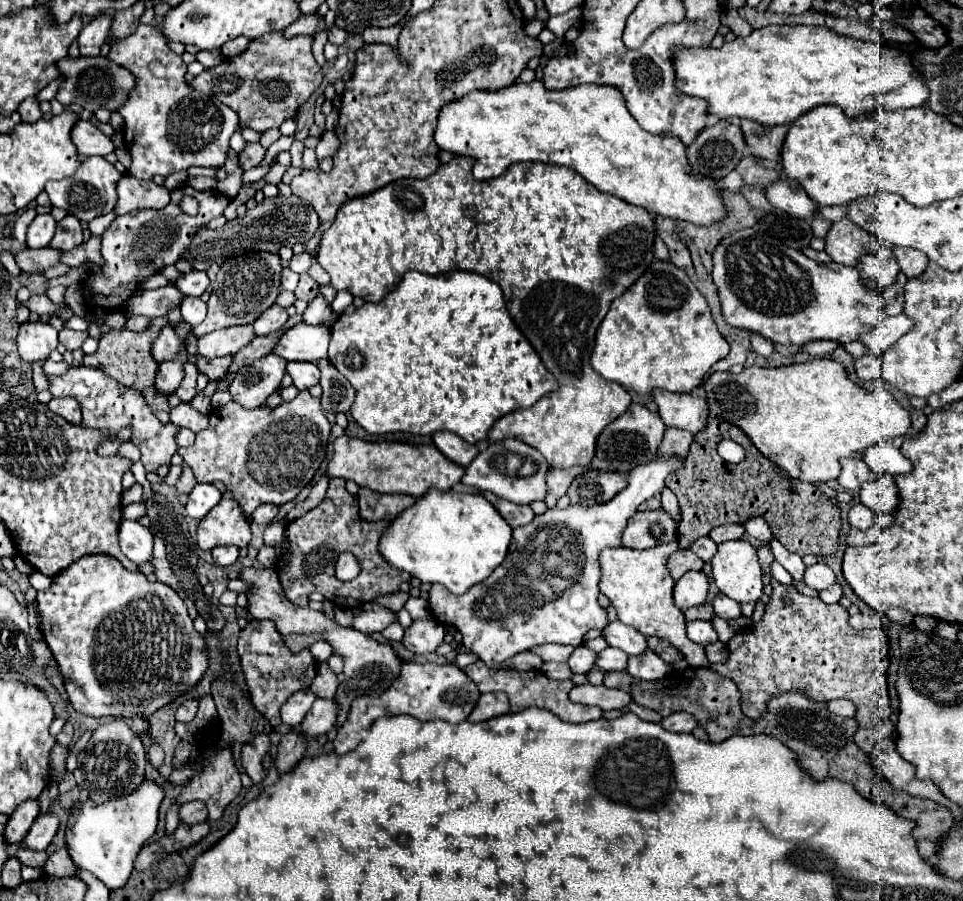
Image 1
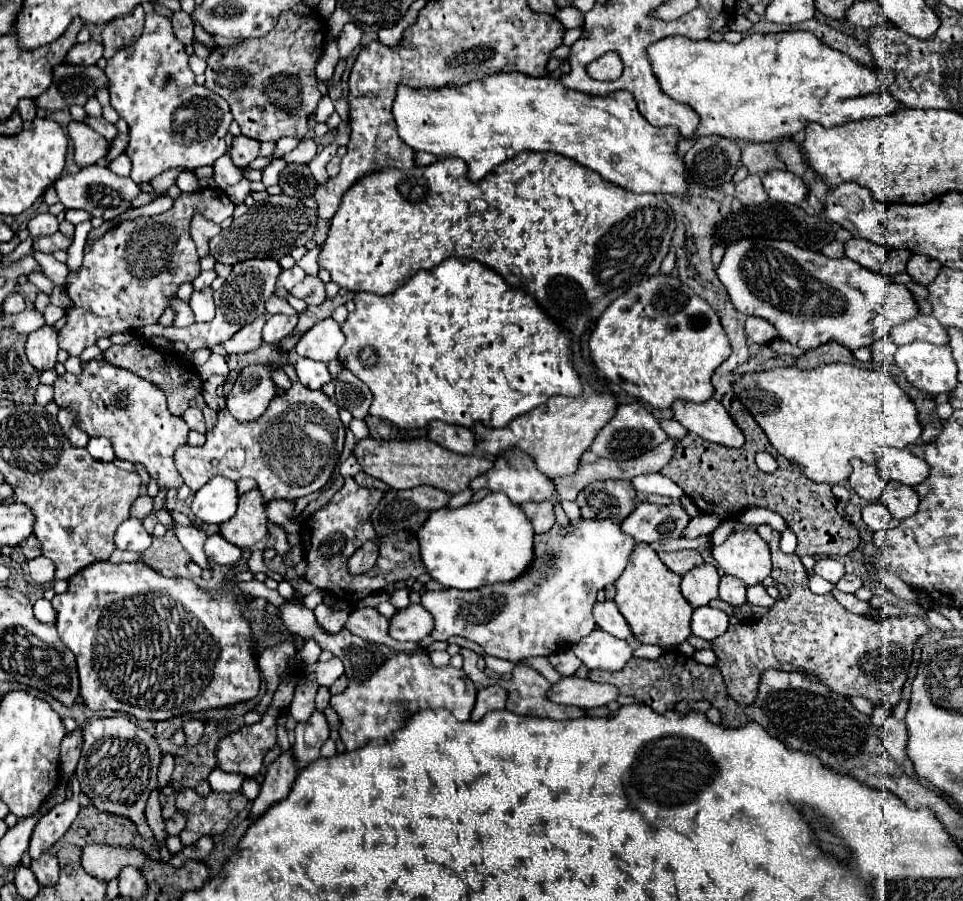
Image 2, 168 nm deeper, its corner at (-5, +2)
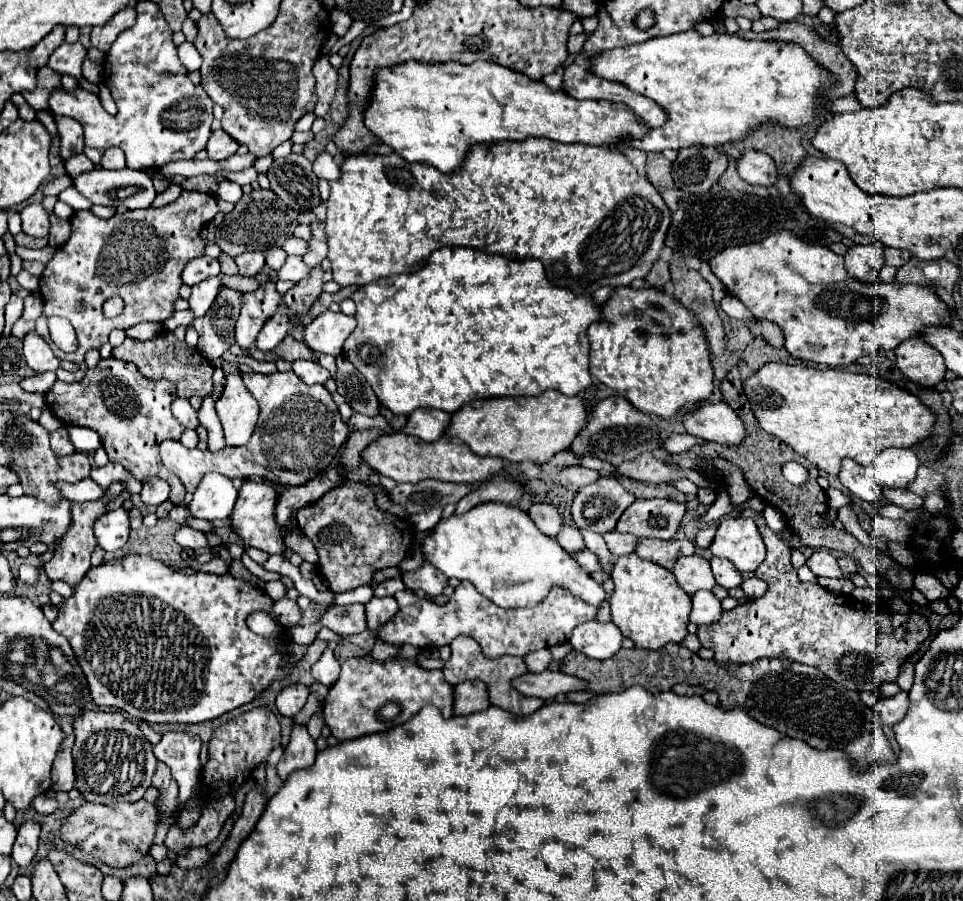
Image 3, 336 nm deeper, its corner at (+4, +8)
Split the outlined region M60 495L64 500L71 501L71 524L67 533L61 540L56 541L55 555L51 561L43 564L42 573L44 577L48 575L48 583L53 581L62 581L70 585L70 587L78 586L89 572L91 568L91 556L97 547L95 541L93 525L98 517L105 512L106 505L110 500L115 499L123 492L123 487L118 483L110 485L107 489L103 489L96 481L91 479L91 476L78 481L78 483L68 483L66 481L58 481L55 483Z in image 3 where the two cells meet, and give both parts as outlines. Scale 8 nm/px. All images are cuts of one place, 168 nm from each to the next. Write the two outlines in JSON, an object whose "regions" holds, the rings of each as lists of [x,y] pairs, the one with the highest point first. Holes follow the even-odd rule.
{"regions":[[[[91,476],[78,481],[78,483],[58,481],[55,485],[64,500],[79,504],[103,500],[107,492],[107,489],[98,485],[96,481],[91,479]]],[[[114,483],[107,488],[106,496],[103,500],[80,504],[71,502],[72,521],[70,528],[61,540],[56,541],[56,551],[53,559],[48,561],[48,563],[43,564],[42,573],[44,577],[48,575],[48,580],[46,580],[48,583],[62,581],[67,583],[67,585],[70,585],[70,587],[78,586],[78,583],[82,581],[83,577],[86,576],[86,572],[89,572],[89,569],[91,568],[90,557],[92,556],[95,547],[97,547],[93,532],[94,521],[105,512],[107,503],[109,503],[110,500],[115,499],[122,492],[123,487],[118,483]]]]}

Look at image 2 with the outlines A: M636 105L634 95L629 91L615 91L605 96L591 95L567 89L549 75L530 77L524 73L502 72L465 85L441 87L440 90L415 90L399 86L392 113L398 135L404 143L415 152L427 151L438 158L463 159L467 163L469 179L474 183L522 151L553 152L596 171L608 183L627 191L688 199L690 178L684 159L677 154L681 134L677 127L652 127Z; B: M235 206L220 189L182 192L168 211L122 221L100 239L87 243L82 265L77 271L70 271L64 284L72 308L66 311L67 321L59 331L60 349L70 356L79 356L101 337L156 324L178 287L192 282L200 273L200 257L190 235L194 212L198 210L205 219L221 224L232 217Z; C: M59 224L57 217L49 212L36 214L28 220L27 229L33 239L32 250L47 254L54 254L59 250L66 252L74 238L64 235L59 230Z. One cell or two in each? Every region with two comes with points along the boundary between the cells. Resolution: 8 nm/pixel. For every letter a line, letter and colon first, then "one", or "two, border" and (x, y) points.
A: one
B: one
C: two, border (60, 230), (50, 235), (36, 237), (33, 240)

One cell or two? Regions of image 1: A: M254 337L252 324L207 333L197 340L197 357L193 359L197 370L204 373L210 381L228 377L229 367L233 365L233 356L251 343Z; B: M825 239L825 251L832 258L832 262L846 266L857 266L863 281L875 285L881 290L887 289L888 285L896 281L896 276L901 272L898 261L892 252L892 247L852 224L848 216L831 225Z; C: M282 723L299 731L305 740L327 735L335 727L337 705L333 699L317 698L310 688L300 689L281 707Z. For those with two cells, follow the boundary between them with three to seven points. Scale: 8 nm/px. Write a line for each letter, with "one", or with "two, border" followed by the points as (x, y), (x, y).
A: two, border (197, 356), (215, 356), (232, 356)
B: two, border (884, 243), (877, 250), (866, 253), (858, 261), (857, 266)
C: two, border (317, 698), (305, 713), (297, 728), (298, 730)

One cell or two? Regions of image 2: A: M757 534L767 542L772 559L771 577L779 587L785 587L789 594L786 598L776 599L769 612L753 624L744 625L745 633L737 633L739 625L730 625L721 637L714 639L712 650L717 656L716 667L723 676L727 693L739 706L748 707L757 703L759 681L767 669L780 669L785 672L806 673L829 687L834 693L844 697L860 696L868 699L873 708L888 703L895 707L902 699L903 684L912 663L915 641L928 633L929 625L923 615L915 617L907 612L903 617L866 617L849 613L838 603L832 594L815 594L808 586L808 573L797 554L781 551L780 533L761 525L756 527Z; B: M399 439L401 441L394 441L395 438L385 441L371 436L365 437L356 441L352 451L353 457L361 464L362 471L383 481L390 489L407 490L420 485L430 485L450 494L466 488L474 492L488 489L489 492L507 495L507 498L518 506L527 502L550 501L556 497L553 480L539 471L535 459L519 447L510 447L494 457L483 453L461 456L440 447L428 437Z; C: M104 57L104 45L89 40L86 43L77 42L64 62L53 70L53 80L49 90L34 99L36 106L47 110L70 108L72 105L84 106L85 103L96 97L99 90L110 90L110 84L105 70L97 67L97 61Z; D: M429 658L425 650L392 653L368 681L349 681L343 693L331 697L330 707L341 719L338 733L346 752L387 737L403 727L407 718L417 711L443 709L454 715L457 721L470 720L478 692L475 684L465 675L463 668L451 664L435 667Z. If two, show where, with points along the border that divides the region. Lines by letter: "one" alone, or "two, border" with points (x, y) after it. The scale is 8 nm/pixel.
A: one
B: two, border (493, 457), (492, 465), (475, 476), (469, 482), (469, 487)
C: two, border (63, 62), (76, 65), (96, 64)
D: one

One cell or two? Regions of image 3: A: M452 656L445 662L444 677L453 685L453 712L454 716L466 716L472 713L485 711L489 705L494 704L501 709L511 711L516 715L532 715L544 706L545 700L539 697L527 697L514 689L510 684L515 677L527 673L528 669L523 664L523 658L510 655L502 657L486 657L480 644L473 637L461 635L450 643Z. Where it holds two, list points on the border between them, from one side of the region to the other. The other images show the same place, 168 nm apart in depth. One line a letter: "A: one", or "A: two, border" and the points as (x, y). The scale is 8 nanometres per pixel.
A: two, border (453, 686), (463, 680), (479, 679), (485, 685), (487, 697), (491, 703)

